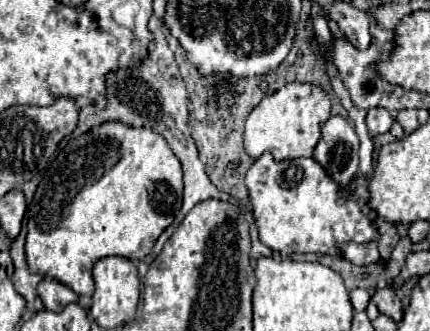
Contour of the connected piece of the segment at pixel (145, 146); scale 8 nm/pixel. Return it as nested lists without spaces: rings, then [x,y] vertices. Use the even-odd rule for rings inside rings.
[[[111,121],[111,123],[103,123],[91,131],[87,131],[85,135],[77,137],[77,139],[71,139],[69,145],[57,155],[57,159],[51,163],[51,169],[47,169],[45,177],[39,181],[39,187],[35,191],[35,197],[27,209],[27,243],[25,243],[25,257],[27,257],[27,265],[29,265],[29,271],[31,273],[37,273],[37,275],[49,275],[57,281],[61,281],[63,285],[69,285],[77,295],[93,295],[93,275],[91,275],[91,269],[95,265],[97,259],[101,257],[107,257],[107,255],[119,255],[119,257],[127,257],[131,261],[139,261],[143,259],[145,255],[151,253],[155,241],[159,239],[159,235],[173,223],[175,219],[175,213],[181,209],[181,195],[183,195],[183,173],[181,173],[181,163],[179,159],[173,155],[173,151],[169,149],[167,141],[157,135],[155,131],[151,129],[135,129],[135,127],[129,127],[129,125],[123,125],[119,121]]]

